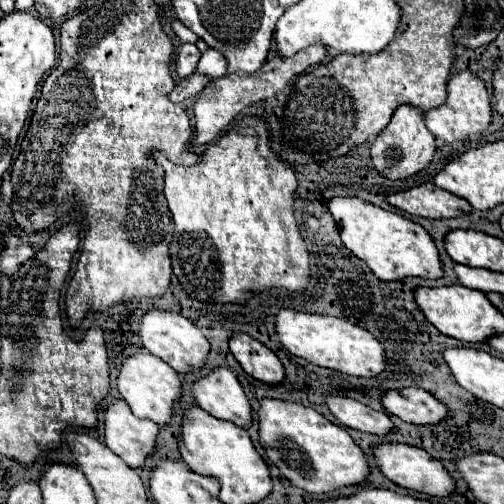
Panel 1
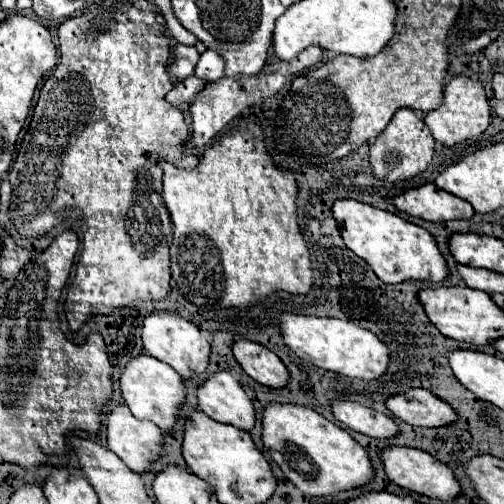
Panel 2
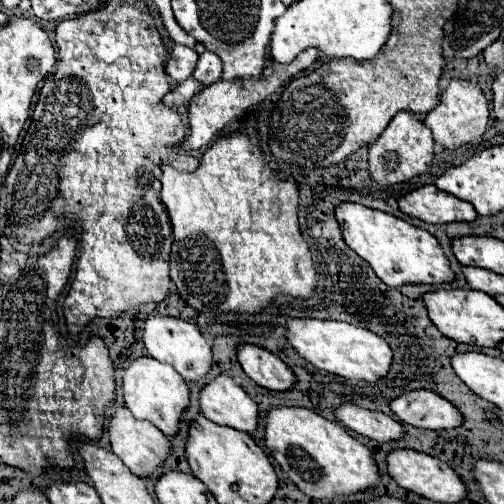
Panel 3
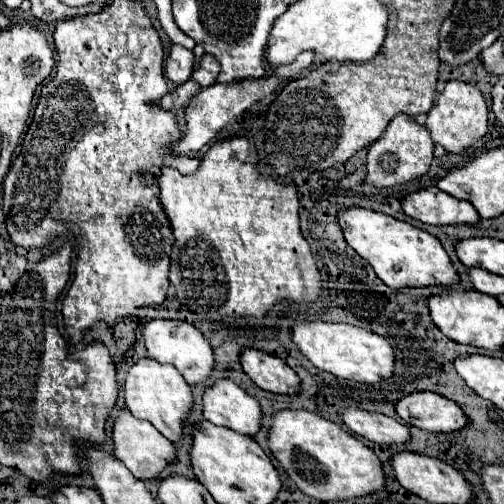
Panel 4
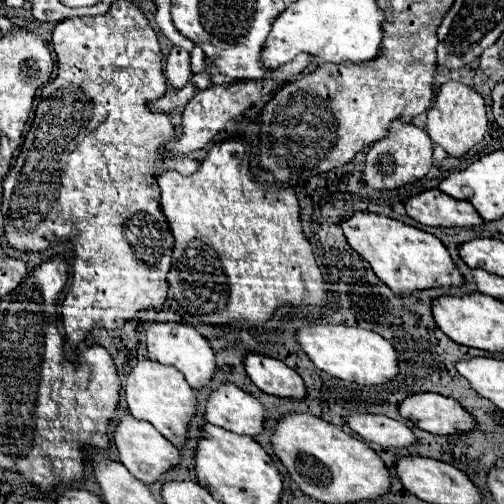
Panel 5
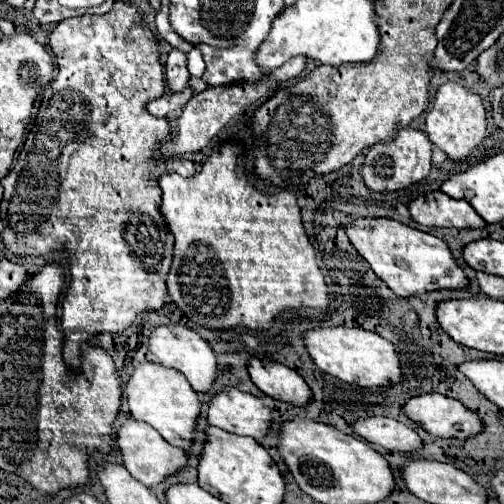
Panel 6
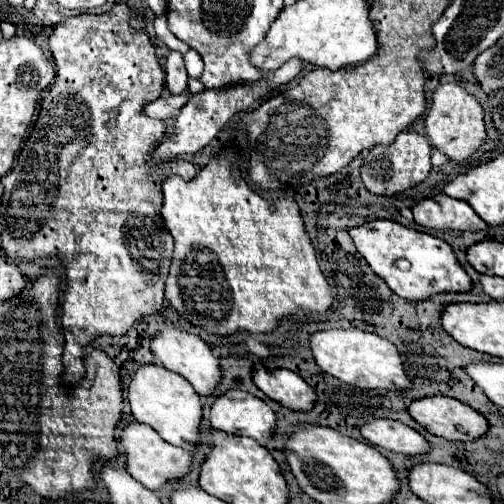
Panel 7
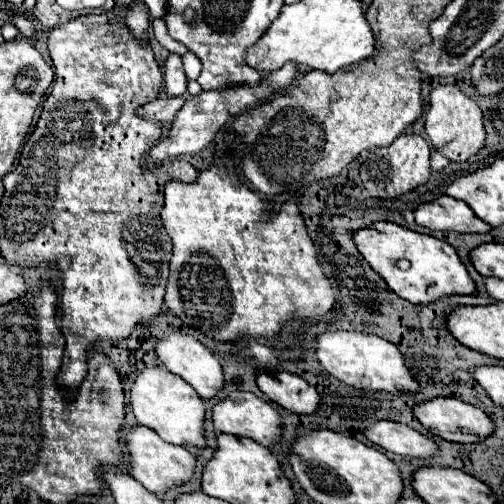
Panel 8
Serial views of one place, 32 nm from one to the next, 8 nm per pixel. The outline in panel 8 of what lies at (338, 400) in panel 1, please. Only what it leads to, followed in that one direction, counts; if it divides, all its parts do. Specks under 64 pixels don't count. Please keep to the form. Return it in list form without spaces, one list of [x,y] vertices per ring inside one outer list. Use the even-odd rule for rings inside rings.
[[[392,420],[374,422],[364,430],[364,436],[372,444],[406,458],[428,458],[432,452],[436,452],[436,444],[430,438],[422,436],[406,424]]]

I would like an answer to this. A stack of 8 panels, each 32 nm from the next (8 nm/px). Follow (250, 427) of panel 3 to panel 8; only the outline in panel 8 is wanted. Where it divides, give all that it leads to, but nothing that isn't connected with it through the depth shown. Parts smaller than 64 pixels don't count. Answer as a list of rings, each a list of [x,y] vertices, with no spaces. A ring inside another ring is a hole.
[[[230,392],[224,400],[220,400],[212,408],[212,424],[218,432],[234,434],[234,436],[246,436],[256,440],[262,446],[270,446],[280,438],[280,416],[278,412],[258,396],[250,392]]]

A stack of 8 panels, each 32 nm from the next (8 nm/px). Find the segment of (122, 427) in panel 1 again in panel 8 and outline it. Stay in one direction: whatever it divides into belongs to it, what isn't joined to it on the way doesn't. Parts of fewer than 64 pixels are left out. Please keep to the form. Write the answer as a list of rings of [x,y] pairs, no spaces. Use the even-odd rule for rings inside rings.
[[[134,426],[124,432],[124,444],[130,454],[130,476],[136,478],[150,492],[166,492],[168,488],[190,480],[194,472],[194,456],[174,444],[164,442],[148,426]]]

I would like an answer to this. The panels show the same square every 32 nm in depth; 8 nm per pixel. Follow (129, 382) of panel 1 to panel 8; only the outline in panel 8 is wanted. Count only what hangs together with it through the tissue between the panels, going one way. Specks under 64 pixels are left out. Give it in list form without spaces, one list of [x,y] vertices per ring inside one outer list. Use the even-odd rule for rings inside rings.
[[[162,366],[144,368],[132,384],[130,404],[132,404],[132,412],[136,416],[136,422],[152,428],[166,442],[182,446],[182,448],[190,450],[192,454],[198,454],[198,450],[206,446],[204,428],[202,428],[204,404],[202,404],[200,396],[196,396],[194,388],[186,380],[168,372],[166,368],[162,368]]]

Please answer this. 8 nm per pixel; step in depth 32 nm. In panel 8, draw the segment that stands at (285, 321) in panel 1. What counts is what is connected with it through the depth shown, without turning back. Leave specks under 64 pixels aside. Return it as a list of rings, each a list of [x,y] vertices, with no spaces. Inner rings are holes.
[[[332,330],[316,336],[316,358],[322,368],[334,378],[346,382],[348,386],[362,390],[386,390],[390,394],[416,392],[418,384],[408,374],[402,354],[398,348],[374,334],[354,332],[354,330]]]

